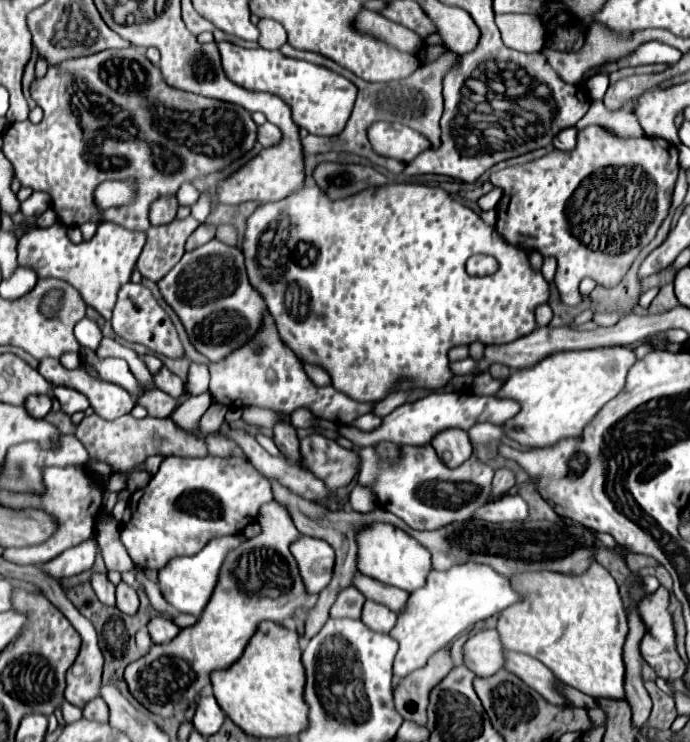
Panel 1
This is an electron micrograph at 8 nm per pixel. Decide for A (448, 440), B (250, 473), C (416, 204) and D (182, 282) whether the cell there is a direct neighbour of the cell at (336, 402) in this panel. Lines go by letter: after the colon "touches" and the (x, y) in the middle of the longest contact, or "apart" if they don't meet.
A: apart
B: apart
C: touches (282, 340)
D: touches (244, 344)

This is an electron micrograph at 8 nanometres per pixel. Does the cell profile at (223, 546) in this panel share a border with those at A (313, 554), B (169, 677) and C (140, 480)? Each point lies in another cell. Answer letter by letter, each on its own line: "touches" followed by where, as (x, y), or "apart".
A: apart
B: touches (218, 575)
C: apart

